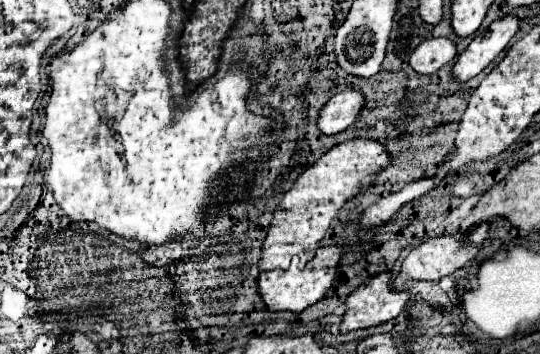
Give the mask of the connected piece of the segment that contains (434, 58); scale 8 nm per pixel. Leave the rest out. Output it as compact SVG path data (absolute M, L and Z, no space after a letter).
M447 38L423 40L411 54L409 66L417 74L435 74L441 66L455 58L455 44Z

